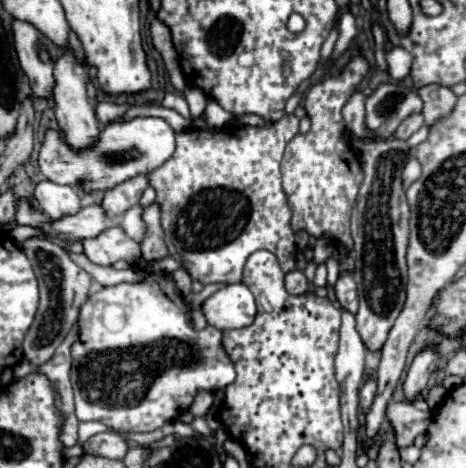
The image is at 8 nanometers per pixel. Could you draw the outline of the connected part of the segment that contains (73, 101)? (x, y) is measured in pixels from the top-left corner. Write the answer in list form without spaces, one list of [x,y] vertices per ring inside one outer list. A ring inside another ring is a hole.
[[[70,48],[62,52],[62,56],[54,64],[54,78],[56,78],[56,88],[54,88],[54,114],[60,126],[60,132],[68,146],[72,150],[86,150],[88,146],[96,146],[96,138],[100,138],[100,128],[98,120],[94,114],[94,108],[88,102],[86,96],[86,80],[88,80],[88,66],[78,64]]]

